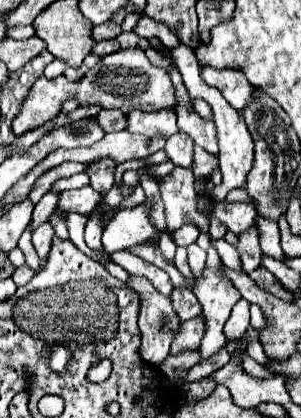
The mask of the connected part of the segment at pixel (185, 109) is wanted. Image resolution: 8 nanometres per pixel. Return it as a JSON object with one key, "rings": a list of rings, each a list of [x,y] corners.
{"rings":[[[158,46],[156,48],[168,62],[170,62],[170,76],[178,94],[178,108],[176,108],[176,116],[178,116],[178,126],[182,132],[186,132],[198,146],[202,146],[206,152],[210,154],[218,154],[218,144],[216,144],[216,128],[212,124],[212,120],[204,120],[200,118],[192,104],[192,98],[186,92],[186,86],[182,84],[182,76],[178,76],[178,68],[174,68],[174,60],[170,56],[170,50],[166,46]]]}

